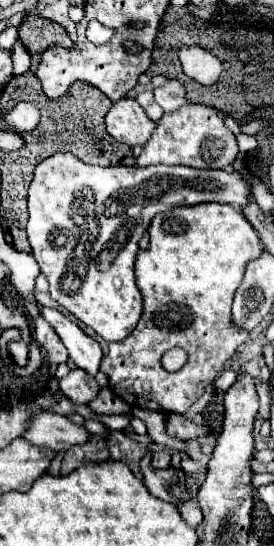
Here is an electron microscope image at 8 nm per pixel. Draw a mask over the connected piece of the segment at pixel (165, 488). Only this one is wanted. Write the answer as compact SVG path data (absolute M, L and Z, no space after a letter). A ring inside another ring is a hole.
M146 452L140 460L140 472L144 476L144 484L146 484L148 492L158 496L164 502L174 504L178 508L180 516L190 526L196 528L204 516L198 506L198 500L196 500L198 484L194 482L194 478L176 468L156 470L150 462L152 462L152 452Z

